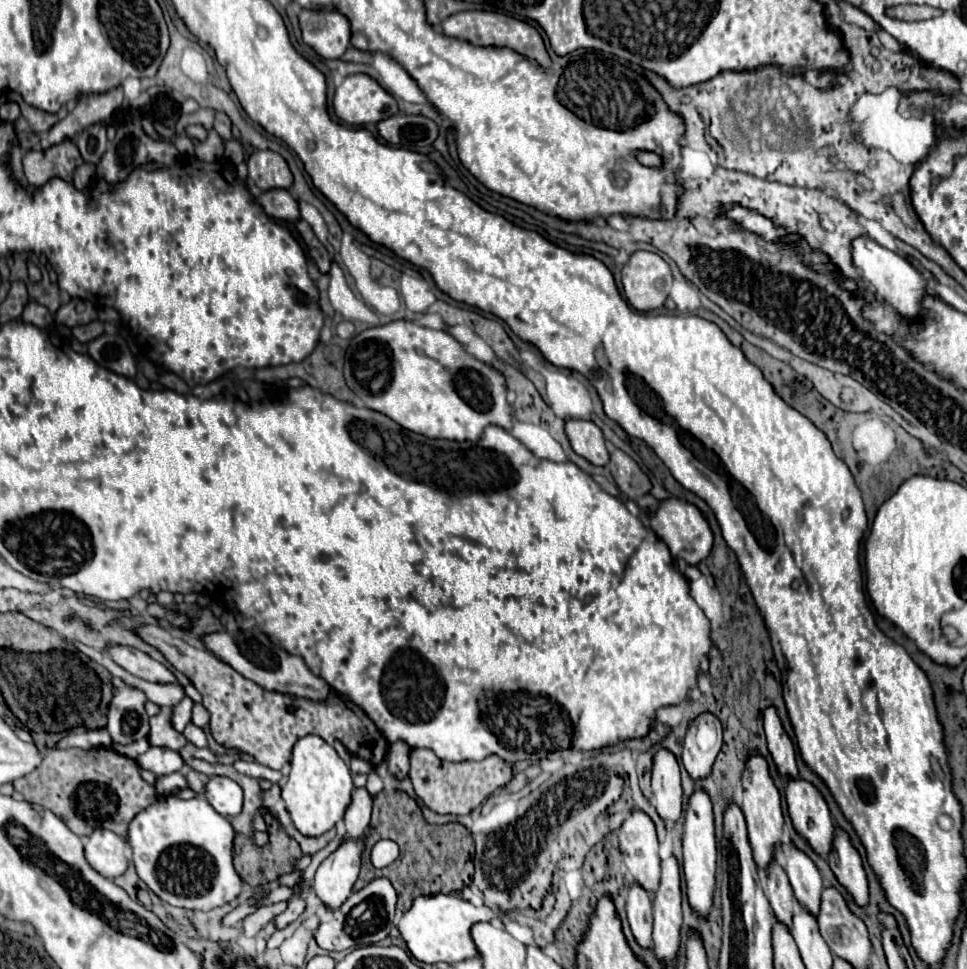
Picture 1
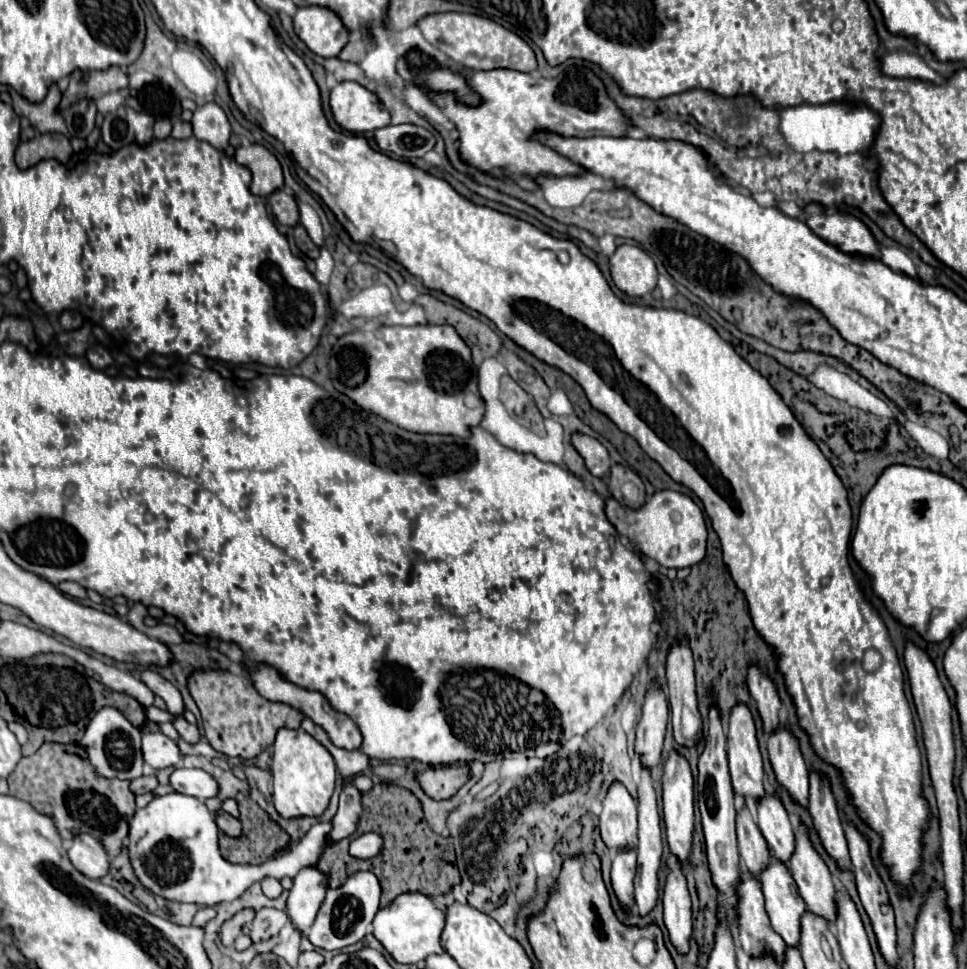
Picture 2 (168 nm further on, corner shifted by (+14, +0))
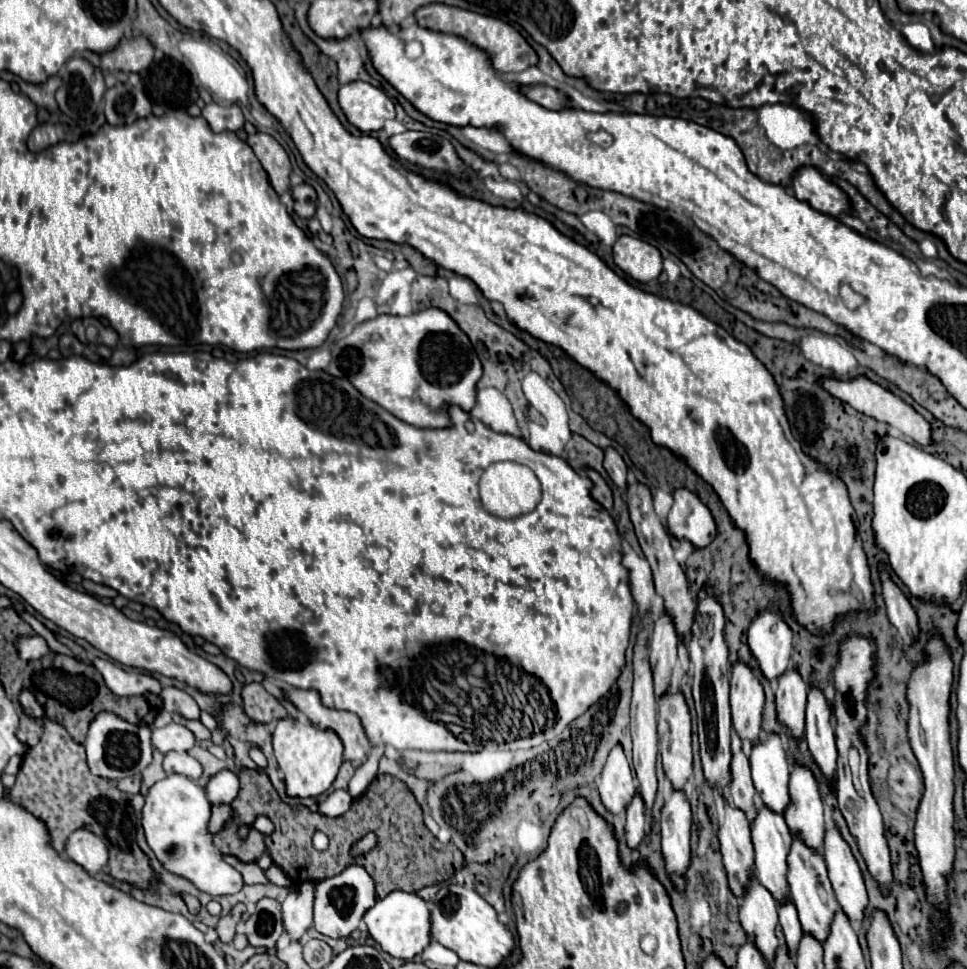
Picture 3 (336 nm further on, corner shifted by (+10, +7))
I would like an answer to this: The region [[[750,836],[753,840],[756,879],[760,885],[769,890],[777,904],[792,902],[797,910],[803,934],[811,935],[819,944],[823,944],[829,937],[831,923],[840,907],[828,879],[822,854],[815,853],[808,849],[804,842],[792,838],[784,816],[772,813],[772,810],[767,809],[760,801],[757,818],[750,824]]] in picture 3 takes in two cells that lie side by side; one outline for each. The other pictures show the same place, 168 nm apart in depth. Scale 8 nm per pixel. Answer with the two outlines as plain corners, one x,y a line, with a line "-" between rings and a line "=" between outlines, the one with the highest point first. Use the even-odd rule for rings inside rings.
759,801
757,818
754,818
753,824
750,824
750,836
753,840
756,879
761,886
769,890
777,904
790,902
789,882
786,880
786,874
789,871
787,856
789,856
794,838
790,835
784,816
772,813
772,810
767,809
=
794,838
787,861
789,871
786,874
786,880
789,882
790,902
797,910
803,934
811,935
819,941
819,944
823,944
829,937
831,923
840,907
828,879
827,866
825,866
822,854
815,853
808,849
804,842

